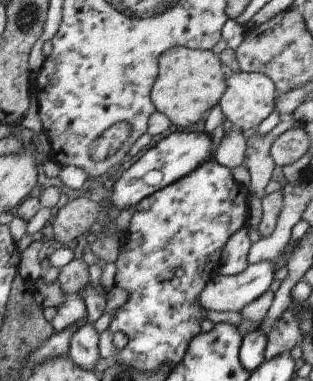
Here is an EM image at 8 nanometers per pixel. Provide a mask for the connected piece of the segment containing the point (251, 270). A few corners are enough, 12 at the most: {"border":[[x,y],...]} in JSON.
{"border":[[259,261],[203,286],[204,311],[239,312],[268,291],[275,263]]}

